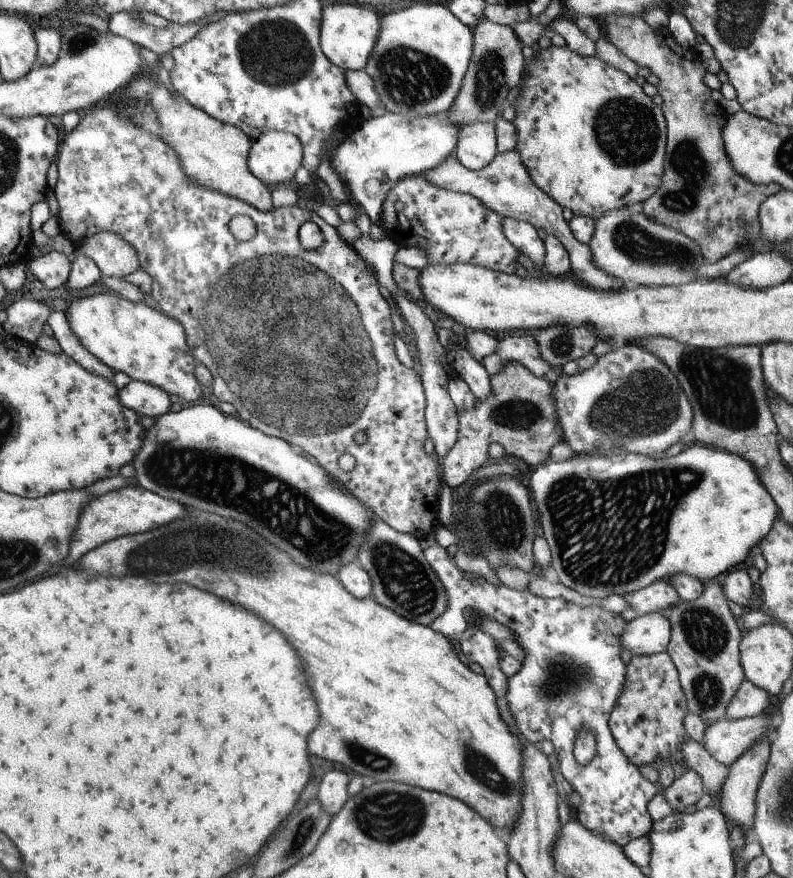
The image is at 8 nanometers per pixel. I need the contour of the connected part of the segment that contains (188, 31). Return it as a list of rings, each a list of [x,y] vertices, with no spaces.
[[[219,10],[219,12],[211,12],[209,16],[205,16],[197,22],[191,22],[191,24],[170,23],[169,26],[156,28],[145,24],[137,12],[117,12],[109,16],[106,26],[111,34],[123,36],[131,42],[137,42],[160,58],[171,52],[173,48],[185,44],[193,36],[197,36],[197,32],[201,32],[201,28],[205,28],[207,24],[221,20],[225,14],[229,14],[229,12]]]

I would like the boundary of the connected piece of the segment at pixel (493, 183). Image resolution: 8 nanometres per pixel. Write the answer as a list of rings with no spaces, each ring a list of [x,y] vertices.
[[[515,150],[497,153],[489,164],[477,171],[464,168],[452,154],[449,154],[441,164],[427,170],[422,176],[425,176],[425,180],[429,180],[429,183],[437,188],[445,188],[445,190],[469,194],[477,198],[481,205],[502,218],[527,222],[536,230],[543,230],[546,235],[555,236],[567,252],[570,273],[581,284],[585,284],[589,288],[597,288],[597,290],[616,290],[617,287],[623,287],[609,274],[605,274],[605,272],[597,270],[597,266],[593,266],[587,245],[579,244],[577,240],[574,240],[567,222],[563,219],[562,208],[533,184],[527,168],[521,163],[521,158]]]

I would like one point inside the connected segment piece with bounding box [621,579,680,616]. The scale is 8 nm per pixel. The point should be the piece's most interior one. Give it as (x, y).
(658, 596)

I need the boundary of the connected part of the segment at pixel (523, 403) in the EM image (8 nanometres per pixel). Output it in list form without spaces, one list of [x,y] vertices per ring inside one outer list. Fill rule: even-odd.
[[[511,363],[490,376],[489,384],[491,396],[479,401],[458,375],[451,373],[447,378],[446,392],[455,406],[458,428],[453,447],[443,456],[441,479],[451,489],[461,486],[475,470],[484,466],[490,444],[501,444],[504,458],[523,469],[532,469],[548,460],[550,449],[563,442],[551,400],[553,382],[545,377],[536,378],[521,368],[521,364]]]

